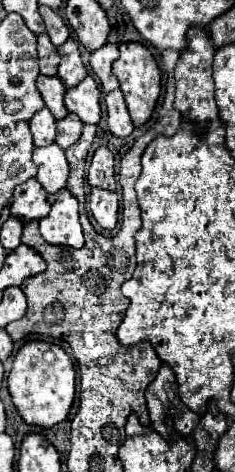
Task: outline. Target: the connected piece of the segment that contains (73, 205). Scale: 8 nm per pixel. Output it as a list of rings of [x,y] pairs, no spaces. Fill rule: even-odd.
[[[64,188],[58,194],[48,194],[48,202],[52,206],[50,214],[40,220],[40,234],[46,242],[50,244],[66,244],[72,248],[82,248],[84,246],[84,236],[82,236],[82,226],[78,220],[78,200],[76,196]]]

